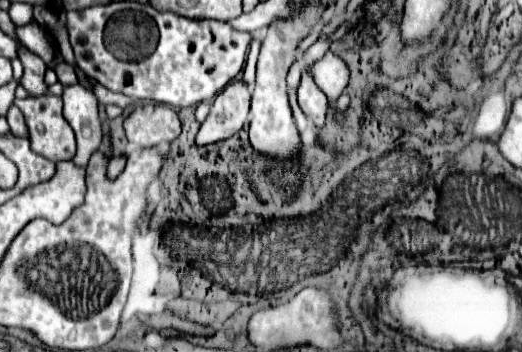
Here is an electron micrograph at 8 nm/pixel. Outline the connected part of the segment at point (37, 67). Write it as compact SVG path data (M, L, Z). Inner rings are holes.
M20 49L20 61L24 67L24 75L20 79L20 85L28 91L28 95L42 95L48 91L46 83L44 83L44 71L46 71L46 63L32 55L28 49Z

